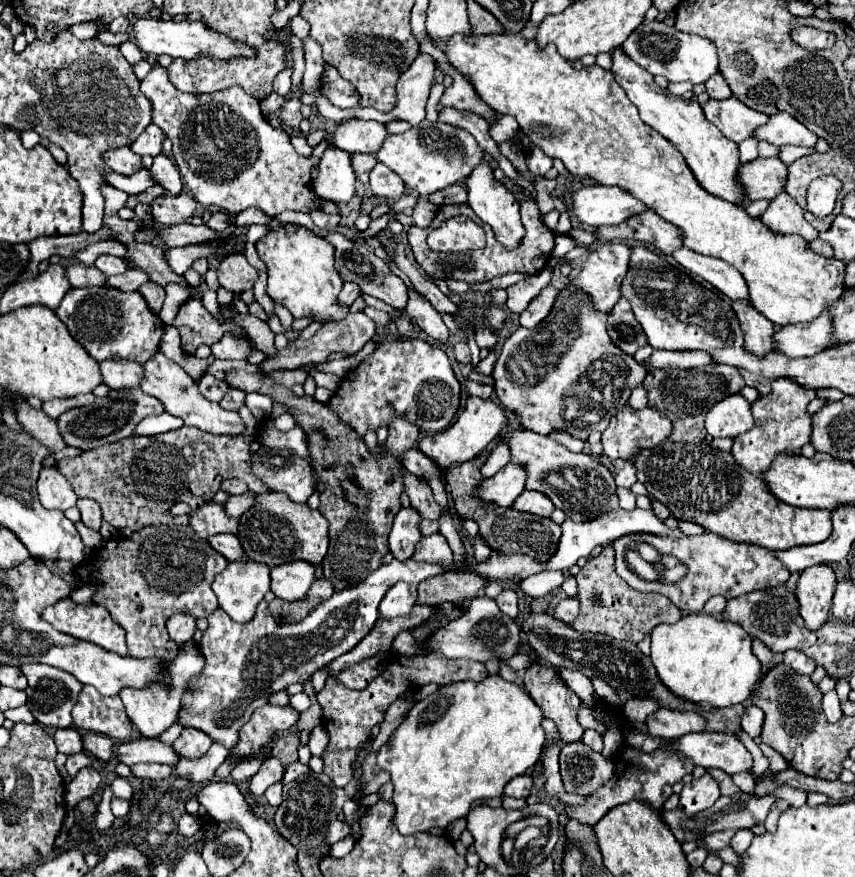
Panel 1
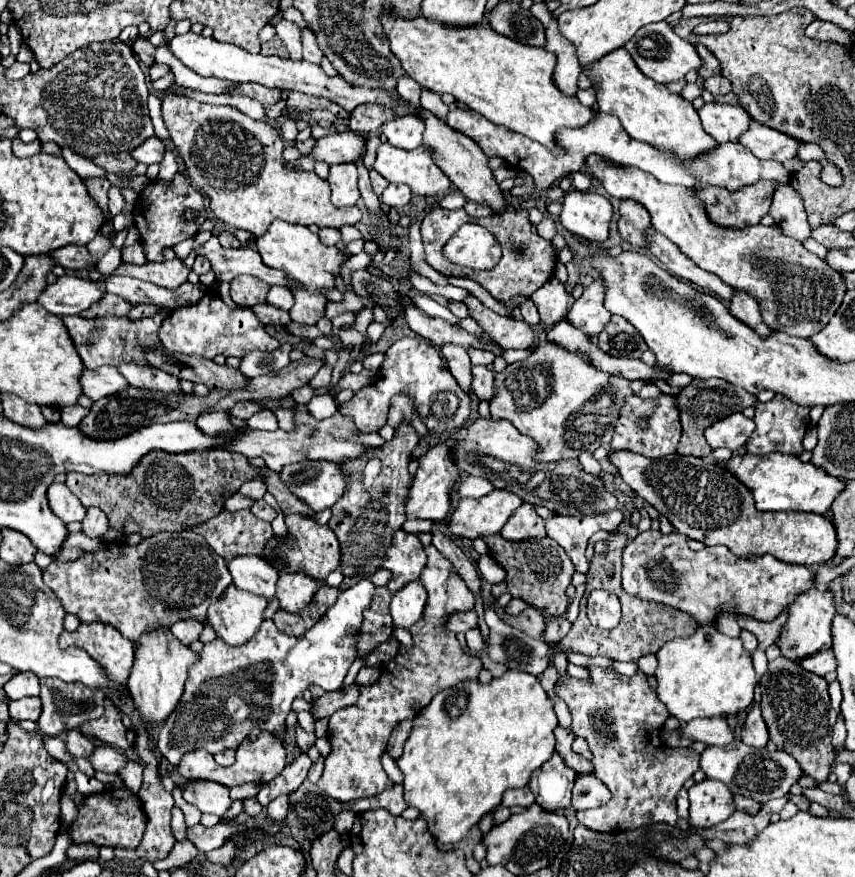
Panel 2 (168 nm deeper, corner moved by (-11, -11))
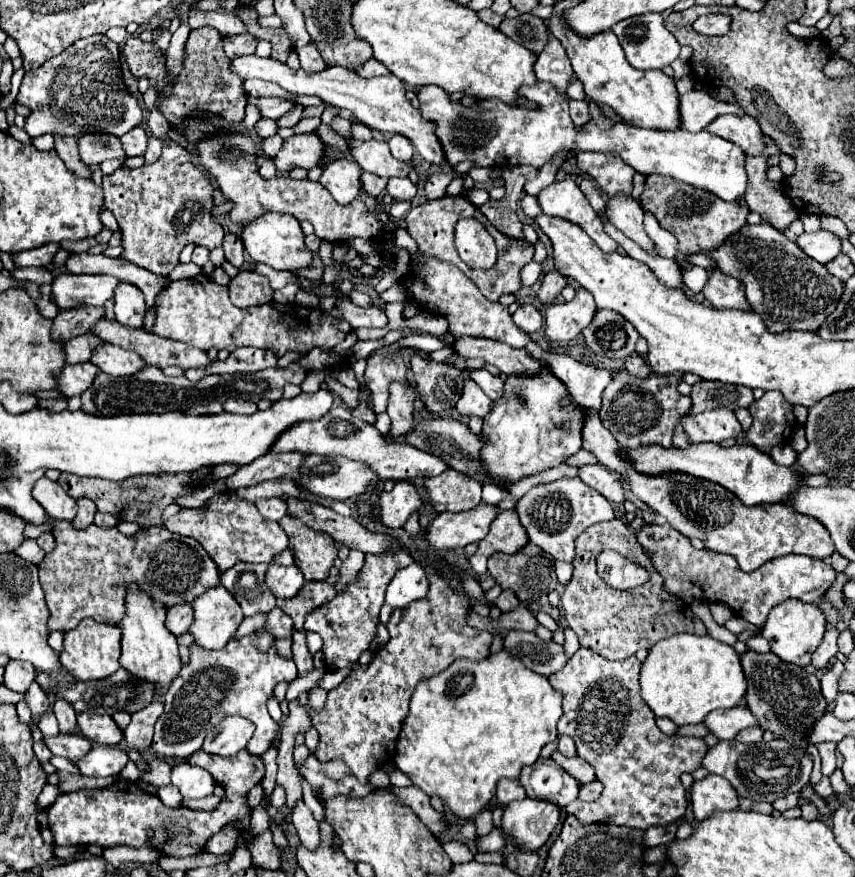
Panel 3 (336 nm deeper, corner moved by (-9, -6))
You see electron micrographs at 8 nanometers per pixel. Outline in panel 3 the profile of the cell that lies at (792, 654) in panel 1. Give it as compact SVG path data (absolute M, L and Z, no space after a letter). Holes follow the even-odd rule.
M829 626L825 636L823 636L823 640L821 640L821 644L819 644L819 648L813 654L811 664L817 670L823 670L827 666L827 662L837 654L837 638L839 638L839 630L835 626Z

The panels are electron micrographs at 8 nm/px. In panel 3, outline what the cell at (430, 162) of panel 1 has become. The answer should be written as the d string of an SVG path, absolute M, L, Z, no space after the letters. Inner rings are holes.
M375 138L371 140L351 140L349 142L351 148L351 156L353 160L371 174L377 174L381 178L393 178L393 176L407 176L407 172L413 168L413 164L409 166L401 166L401 162L397 162L391 154L389 154L389 146L387 142L379 142Z

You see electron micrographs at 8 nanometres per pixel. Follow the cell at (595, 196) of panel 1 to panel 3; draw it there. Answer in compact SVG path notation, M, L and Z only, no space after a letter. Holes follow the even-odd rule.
M565 178L561 182L555 180L553 184L549 184L547 188L543 188L537 194L537 200L539 200L543 214L559 216L559 218L579 224L597 242L597 246L603 252L617 250L617 242L603 232L603 224L601 224L597 212L589 206L587 198L583 196L583 192L575 184L575 180L571 180L571 178Z

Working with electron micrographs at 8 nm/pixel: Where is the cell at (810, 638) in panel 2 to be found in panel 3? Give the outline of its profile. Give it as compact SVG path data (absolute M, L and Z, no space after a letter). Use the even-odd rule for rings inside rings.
M783 602L781 606L775 606L765 622L765 628L761 630L761 636L769 642L771 652L777 654L781 660L791 662L795 666L809 666L811 654L821 644L821 638L825 634L825 616L817 604L803 604L803 602Z

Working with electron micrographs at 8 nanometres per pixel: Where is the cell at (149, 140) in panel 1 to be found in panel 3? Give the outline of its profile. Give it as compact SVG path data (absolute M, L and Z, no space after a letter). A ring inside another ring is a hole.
M133 128L121 136L121 144L127 156L143 156L147 148L147 134L143 128Z

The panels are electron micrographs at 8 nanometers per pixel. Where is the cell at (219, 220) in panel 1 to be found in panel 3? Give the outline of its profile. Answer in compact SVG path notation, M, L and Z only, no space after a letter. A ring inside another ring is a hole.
M227 232L225 234L225 240L223 240L223 248L225 248L225 258L227 262L231 262L233 266L241 266L245 256L243 256L243 246L241 246L241 240L239 236Z

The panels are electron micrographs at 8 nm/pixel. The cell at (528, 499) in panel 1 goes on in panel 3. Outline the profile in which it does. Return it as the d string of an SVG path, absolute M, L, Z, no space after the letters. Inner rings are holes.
M513 510L497 514L497 518L491 522L489 534L479 542L479 548L475 556L469 558L471 566L475 566L477 574L487 572L487 560L489 556L503 552L503 554L515 554L527 544L525 528L521 522L517 522L517 514Z

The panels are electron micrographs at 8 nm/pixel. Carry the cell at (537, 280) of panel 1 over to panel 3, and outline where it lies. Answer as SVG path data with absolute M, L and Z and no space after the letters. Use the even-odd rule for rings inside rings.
M521 304L519 310L513 314L513 322L527 334L533 334L541 328L541 318L541 312L533 304Z

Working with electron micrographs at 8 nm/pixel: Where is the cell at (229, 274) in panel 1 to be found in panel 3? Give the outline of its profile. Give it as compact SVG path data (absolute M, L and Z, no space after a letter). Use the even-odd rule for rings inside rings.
M239 272L235 278L231 278L229 294L237 308L253 308L273 300L269 280L257 272Z

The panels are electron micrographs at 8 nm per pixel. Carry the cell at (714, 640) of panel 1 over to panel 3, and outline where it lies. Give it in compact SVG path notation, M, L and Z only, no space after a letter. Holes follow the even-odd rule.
M675 634L657 642L641 666L639 684L641 698L655 718L669 718L677 726L699 724L717 708L737 706L747 690L739 654L709 634Z

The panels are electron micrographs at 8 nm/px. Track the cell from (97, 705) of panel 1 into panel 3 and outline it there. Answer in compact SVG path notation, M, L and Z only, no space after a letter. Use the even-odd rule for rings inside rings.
M77 712L77 726L79 726L79 732L95 744L117 746L123 740L123 732L117 728L111 716Z

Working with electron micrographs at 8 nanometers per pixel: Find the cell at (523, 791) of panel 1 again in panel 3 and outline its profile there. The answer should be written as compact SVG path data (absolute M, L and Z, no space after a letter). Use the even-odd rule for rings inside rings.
M501 778L497 782L497 794L495 794L497 806L507 806L513 800L525 800L525 798L527 798L527 794L525 794L525 788L521 786L519 780Z

